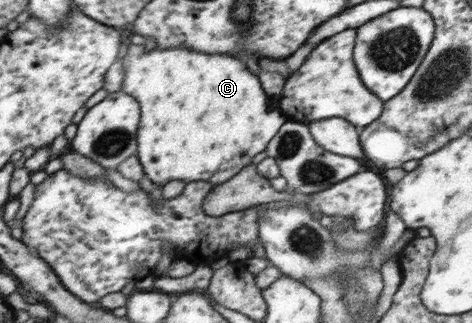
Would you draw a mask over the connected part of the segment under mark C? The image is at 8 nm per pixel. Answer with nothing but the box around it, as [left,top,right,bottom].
[121,42,289,186]

